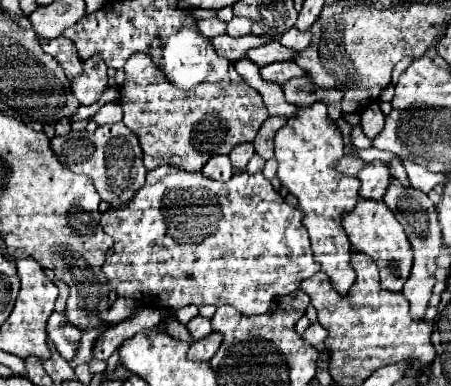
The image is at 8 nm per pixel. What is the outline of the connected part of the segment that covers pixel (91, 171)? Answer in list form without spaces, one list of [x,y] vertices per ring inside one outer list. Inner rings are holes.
[[[122,121],[114,125],[102,125],[94,133],[70,131],[62,137],[56,135],[50,141],[50,147],[66,169],[70,169],[72,173],[84,173],[94,181],[100,199],[106,201],[110,209],[120,209],[130,203],[136,191],[144,185],[144,177],[148,171],[142,165],[142,151],[138,139],[134,137],[134,133],[128,131]]]

